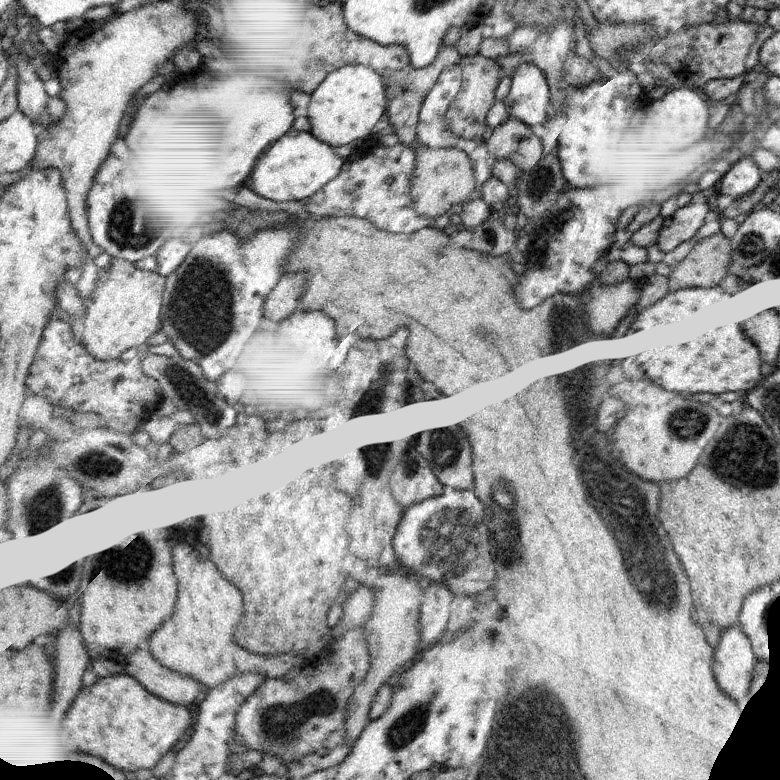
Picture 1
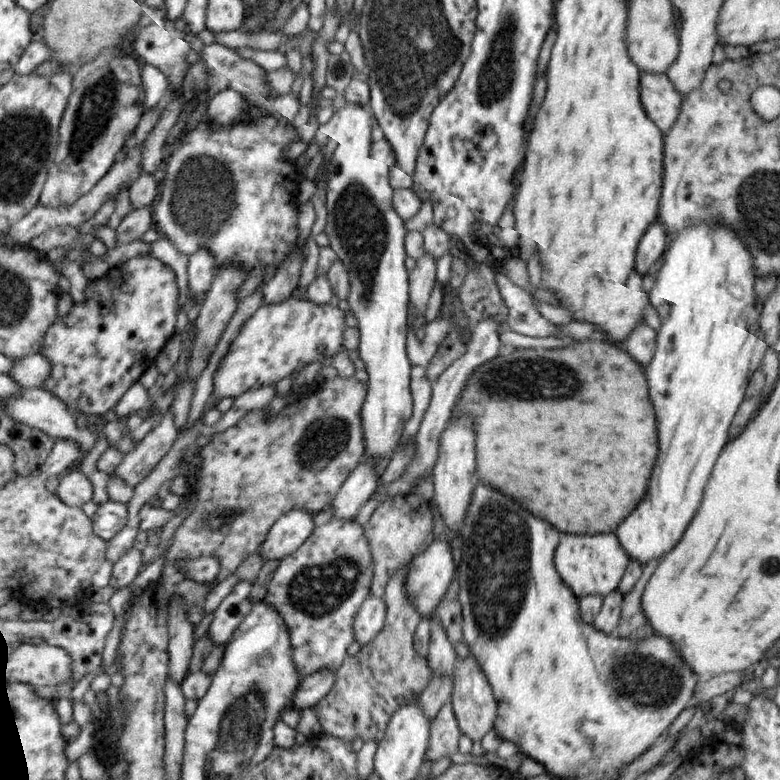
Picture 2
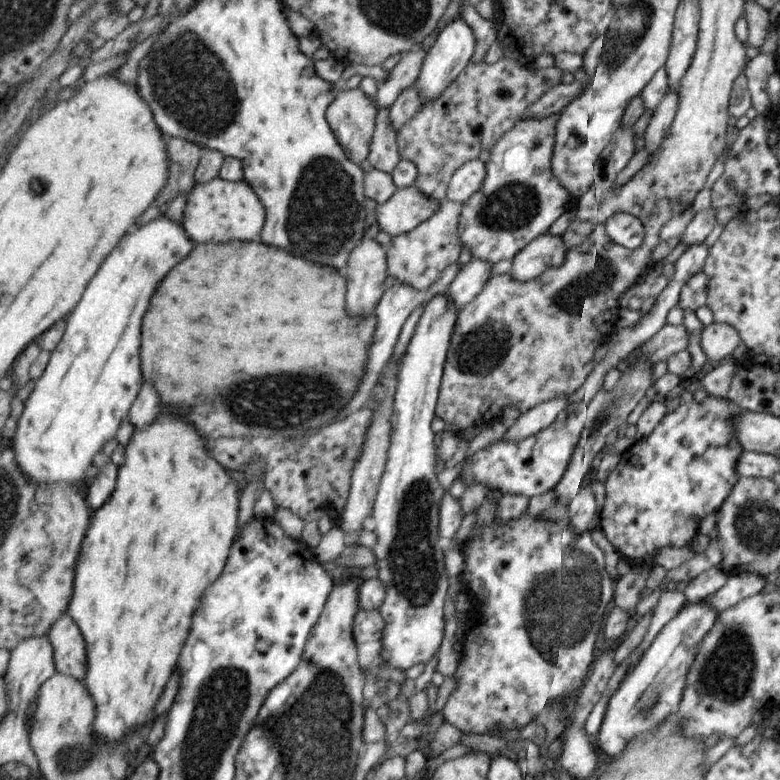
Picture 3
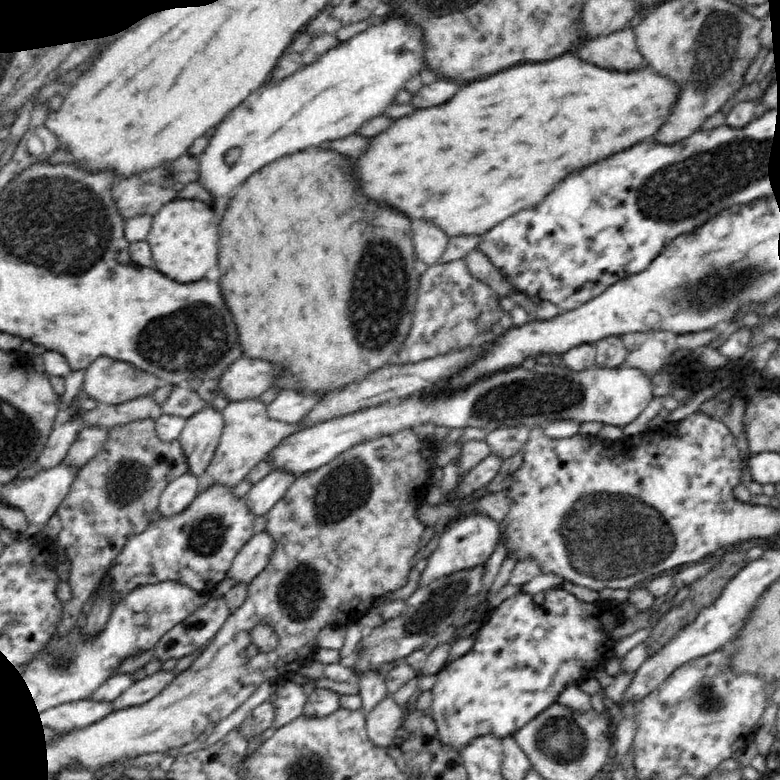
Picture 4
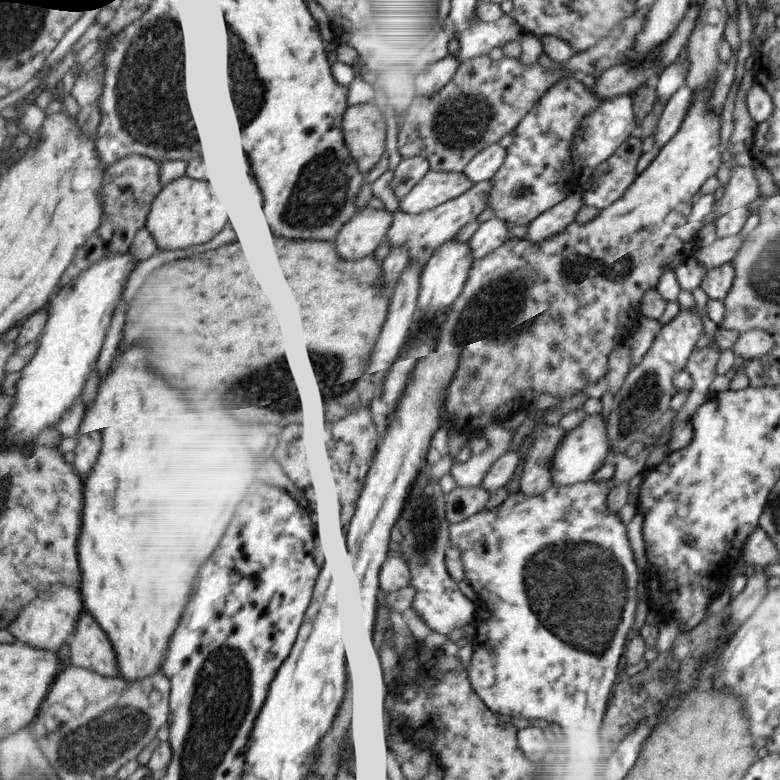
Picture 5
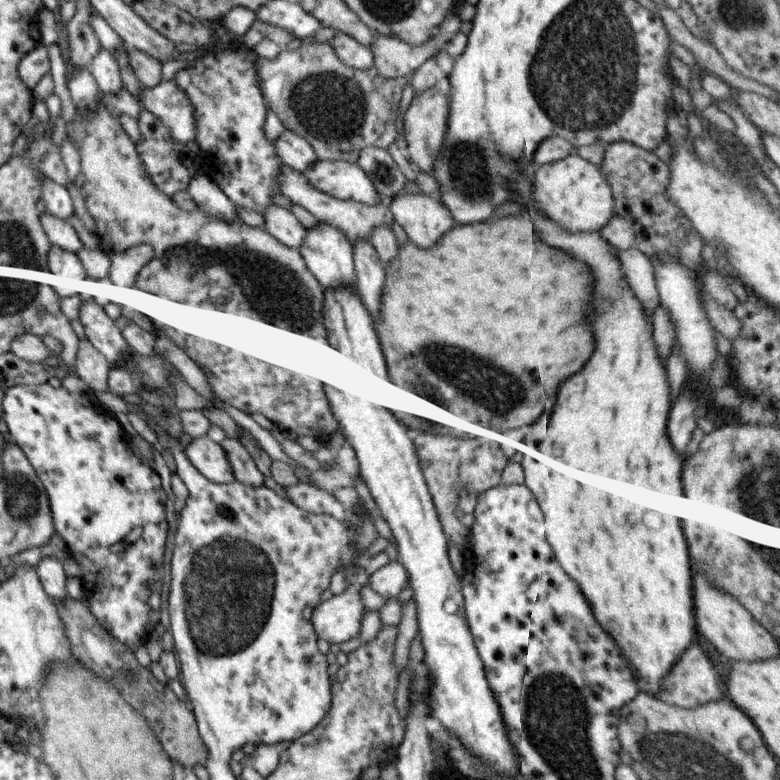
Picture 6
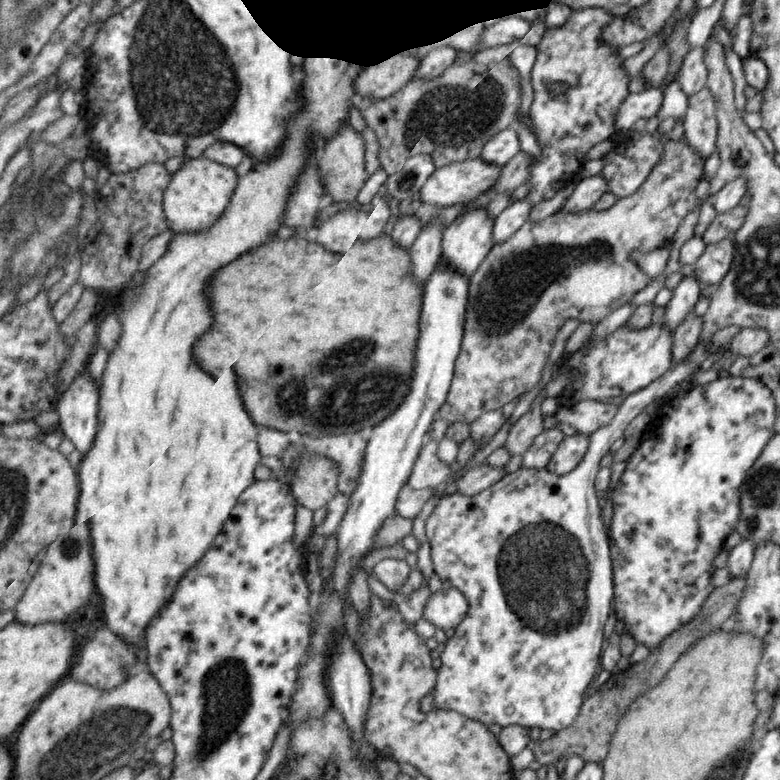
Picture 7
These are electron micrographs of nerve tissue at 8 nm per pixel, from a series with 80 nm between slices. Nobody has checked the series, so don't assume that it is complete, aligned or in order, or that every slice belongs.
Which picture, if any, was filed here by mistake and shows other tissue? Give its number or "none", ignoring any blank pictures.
1

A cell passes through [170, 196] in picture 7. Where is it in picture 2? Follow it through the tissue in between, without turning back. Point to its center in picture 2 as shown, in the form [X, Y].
[596, 563]

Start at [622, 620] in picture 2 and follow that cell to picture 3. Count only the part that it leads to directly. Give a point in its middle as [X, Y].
[185, 156]

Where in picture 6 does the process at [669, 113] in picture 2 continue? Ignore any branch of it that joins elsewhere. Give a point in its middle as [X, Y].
[690, 682]

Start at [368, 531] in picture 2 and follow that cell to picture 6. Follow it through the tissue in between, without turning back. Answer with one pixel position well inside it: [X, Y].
[355, 221]

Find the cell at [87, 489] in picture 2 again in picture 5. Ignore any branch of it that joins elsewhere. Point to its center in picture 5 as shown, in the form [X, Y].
[755, 344]

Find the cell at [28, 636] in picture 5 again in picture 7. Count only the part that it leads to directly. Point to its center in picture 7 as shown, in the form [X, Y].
[66, 579]

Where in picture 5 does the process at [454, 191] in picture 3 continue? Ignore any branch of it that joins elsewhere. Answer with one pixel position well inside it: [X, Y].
[484, 168]

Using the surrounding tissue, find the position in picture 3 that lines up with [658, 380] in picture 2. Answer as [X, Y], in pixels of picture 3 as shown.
[133, 384]

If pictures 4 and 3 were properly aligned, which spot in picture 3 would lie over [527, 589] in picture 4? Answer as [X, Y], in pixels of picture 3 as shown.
[602, 498]

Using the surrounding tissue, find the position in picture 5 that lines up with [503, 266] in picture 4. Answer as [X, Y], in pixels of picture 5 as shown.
[283, 506]

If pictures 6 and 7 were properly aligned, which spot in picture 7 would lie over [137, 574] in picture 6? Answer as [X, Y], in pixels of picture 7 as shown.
[645, 566]

